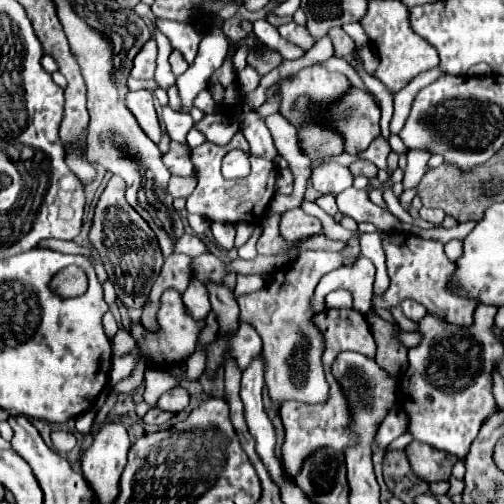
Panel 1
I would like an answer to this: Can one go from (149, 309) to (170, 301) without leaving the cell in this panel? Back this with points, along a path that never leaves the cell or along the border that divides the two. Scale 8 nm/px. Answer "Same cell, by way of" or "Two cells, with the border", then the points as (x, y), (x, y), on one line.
Two cells, with the border (140, 323), (148, 331), (156, 331), (156, 313), (160, 310), (160, 299), (164, 291), (175, 289), (182, 295)

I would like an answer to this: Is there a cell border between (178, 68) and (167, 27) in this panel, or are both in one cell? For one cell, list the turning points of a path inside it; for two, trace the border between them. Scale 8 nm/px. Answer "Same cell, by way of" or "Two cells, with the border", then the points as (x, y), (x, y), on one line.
Two cells, with the border (174, 49), (179, 50), (180, 53), (183, 53), (185, 60), (190, 65)

